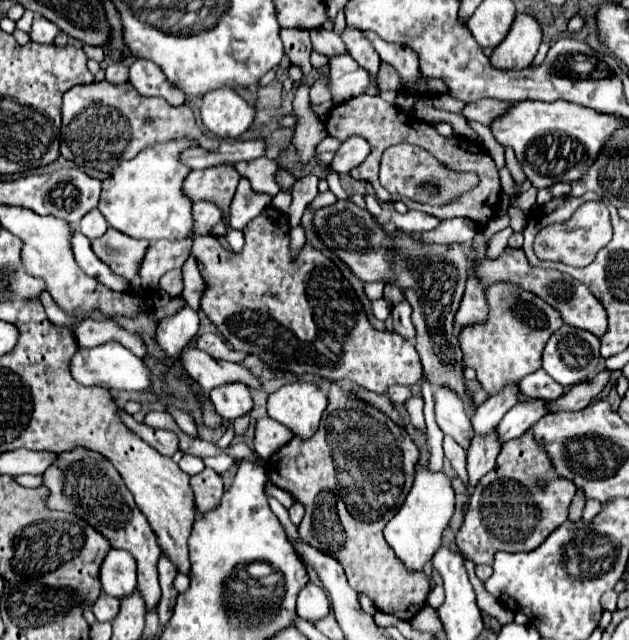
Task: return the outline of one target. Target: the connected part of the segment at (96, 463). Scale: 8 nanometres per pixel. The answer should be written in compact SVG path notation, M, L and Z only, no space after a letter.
M74 448L68 452L60 452L56 460L46 468L42 474L44 482L42 486L48 488L48 500L46 506L50 510L62 510L72 512L94 530L98 530L112 548L128 550L134 560L138 562L138 592L144 596L146 606L154 608L160 600L160 584L158 584L158 560L160 560L160 548L156 544L156 536L146 520L146 516L138 510L130 490L126 488L122 476L118 470L104 458L102 454L86 448Z

